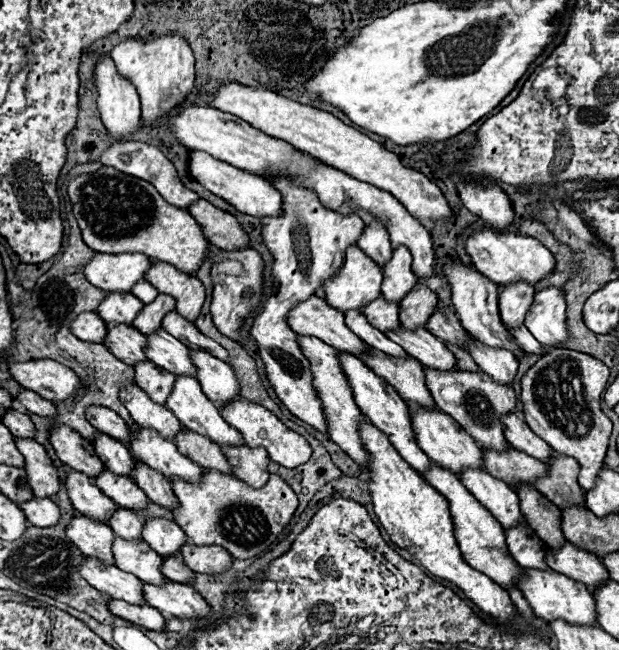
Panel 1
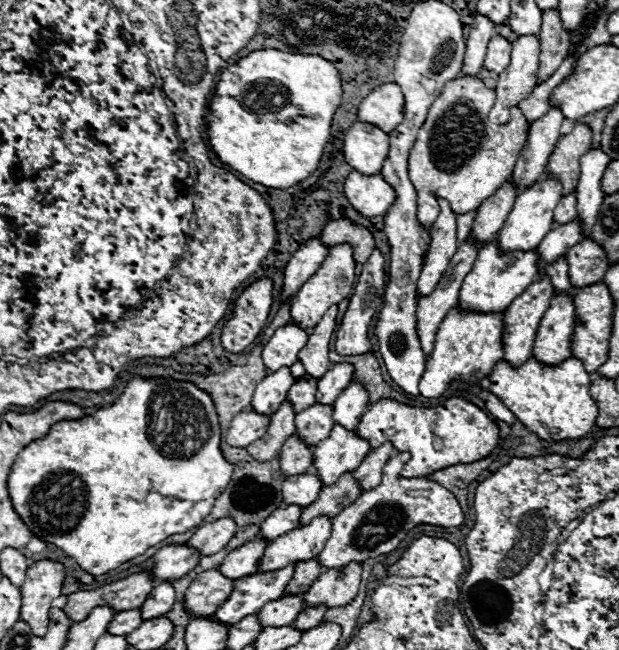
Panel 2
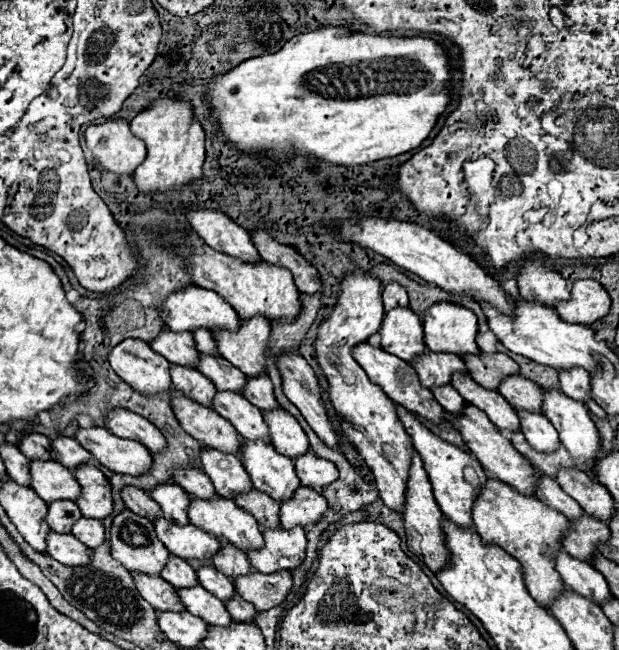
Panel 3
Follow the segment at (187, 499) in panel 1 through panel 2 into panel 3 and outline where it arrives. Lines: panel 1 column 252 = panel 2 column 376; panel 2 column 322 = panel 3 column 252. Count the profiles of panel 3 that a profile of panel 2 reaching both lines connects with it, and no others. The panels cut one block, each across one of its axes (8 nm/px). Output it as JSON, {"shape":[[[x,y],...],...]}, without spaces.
{"shape":[[[302,526],[290,530],[284,528],[264,528],[264,546],[258,550],[248,550],[248,560],[256,572],[268,574],[276,570],[298,568],[306,558],[306,534]]]}

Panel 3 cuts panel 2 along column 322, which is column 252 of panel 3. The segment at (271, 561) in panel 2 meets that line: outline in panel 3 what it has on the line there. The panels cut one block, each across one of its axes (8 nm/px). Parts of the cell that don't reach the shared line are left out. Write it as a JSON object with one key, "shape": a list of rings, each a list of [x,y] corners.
{"shape":[[[216,494],[208,500],[200,500],[190,496],[188,516],[190,524],[206,530],[212,536],[224,536],[240,550],[262,546],[262,532],[258,522],[252,514],[236,506],[232,498]]]}

